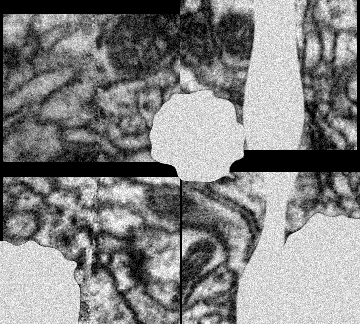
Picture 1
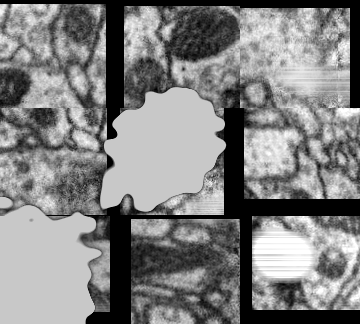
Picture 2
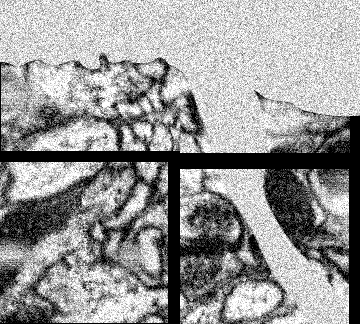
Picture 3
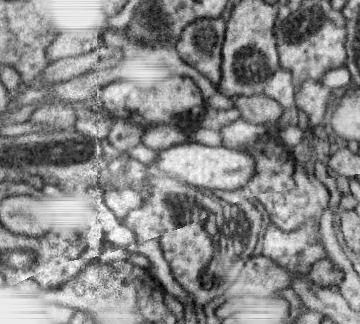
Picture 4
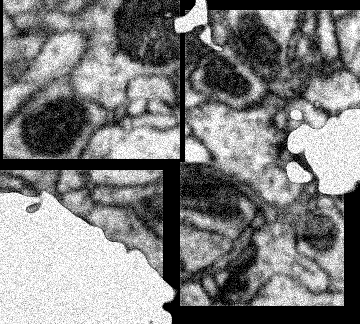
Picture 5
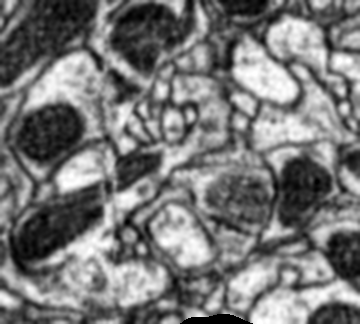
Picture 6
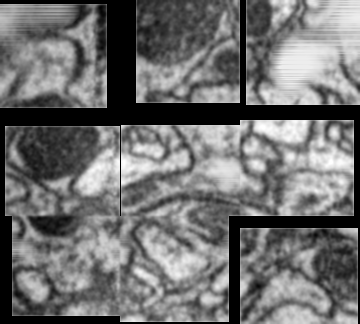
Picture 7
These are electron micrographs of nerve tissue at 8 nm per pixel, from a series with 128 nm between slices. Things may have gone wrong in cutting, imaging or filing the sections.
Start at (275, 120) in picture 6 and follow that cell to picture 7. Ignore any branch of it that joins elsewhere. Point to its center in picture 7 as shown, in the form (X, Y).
(320, 155)

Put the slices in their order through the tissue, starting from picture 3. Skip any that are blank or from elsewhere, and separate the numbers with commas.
3, 6, 7, 5, 1, 4, 2

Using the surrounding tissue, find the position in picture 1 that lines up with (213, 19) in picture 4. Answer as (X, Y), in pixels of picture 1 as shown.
(201, 1)

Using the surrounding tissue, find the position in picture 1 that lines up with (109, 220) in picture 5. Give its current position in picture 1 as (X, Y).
(111, 226)

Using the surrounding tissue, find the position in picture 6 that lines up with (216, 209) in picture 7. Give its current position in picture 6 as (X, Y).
(221, 180)

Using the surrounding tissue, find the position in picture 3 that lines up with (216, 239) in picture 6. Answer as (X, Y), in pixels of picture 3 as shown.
(186, 267)

